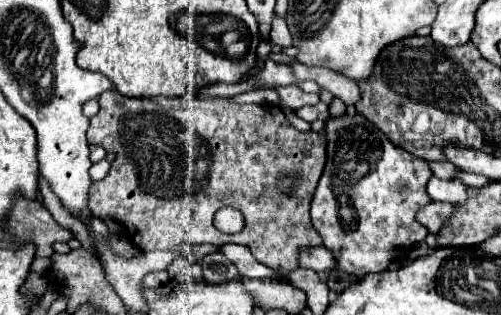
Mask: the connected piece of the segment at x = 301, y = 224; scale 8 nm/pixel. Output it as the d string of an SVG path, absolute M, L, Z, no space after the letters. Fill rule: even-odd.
M105 91L99 95L99 113L95 117L91 117L91 125L89 125L89 131L87 131L87 143L89 145L101 145L105 151L111 151L115 153L115 161L111 163L111 179L101 179L101 181L93 181L89 189L89 207L93 211L93 215L101 217L101 219L117 219L121 221L123 229L127 231L127 235L131 237L131 241L143 249L143 251L153 251L153 249L163 249L163 251L181 251L181 245L189 243L191 247L193 245L201 245L201 243L237 243L237 245L245 245L249 247L249 251L253 253L253 257L275 269L275 271L283 271L283 273L291 273L295 269L301 269L299 265L299 251L303 247L319 247L323 245L323 239L319 235L319 231L313 227L311 223L311 217L309 217L309 207L311 207L311 199L313 199L313 193L317 189L317 183L319 183L319 177L323 173L323 165L325 165L325 137L321 133L315 133L315 131L299 131L295 129L283 115L283 111L277 107L277 105L239 105L235 103L233 99L229 97L215 97L215 99L191 99L187 105L179 107L179 109L163 109L159 103L151 101L151 99L129 99L129 97L123 97L119 95L117 91ZM281 177L299 177L297 181L297 187L293 189L293 193L283 193L279 191L279 179ZM225 205L231 205L235 209L239 209L245 217L245 227L241 233L237 235L225 235L225 233L219 233L215 227L213 227L213 213Z

